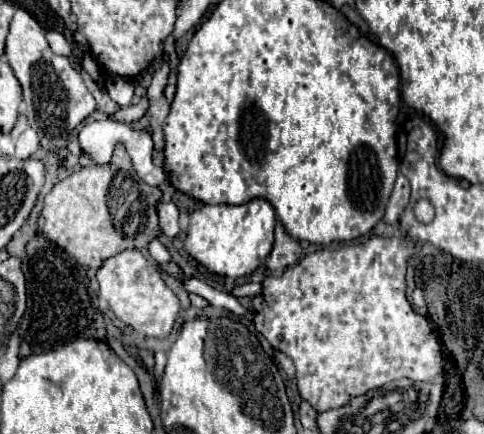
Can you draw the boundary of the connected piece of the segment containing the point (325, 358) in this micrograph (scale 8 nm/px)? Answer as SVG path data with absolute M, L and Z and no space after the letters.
M372 236L366 242L352 242L334 248L322 248L292 264L282 276L268 276L262 292L254 296L250 312L256 330L272 348L288 354L296 366L296 384L304 400L318 412L340 408L354 396L380 388L394 378L434 380L444 368L444 354L430 320L416 314L406 298L408 258L420 252L420 244L408 238Z

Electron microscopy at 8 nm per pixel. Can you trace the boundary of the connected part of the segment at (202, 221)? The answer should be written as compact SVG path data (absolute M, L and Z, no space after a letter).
M262 198L240 206L202 206L190 214L184 250L210 272L226 278L240 278L252 274L268 258L274 244L274 226L274 208Z

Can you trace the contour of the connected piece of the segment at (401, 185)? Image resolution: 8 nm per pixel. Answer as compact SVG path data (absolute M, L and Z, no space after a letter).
M398 174L394 190L392 190L392 196L390 196L390 202L386 206L384 222L396 222L400 218L400 214L404 212L408 200L410 200L410 184L402 174Z

